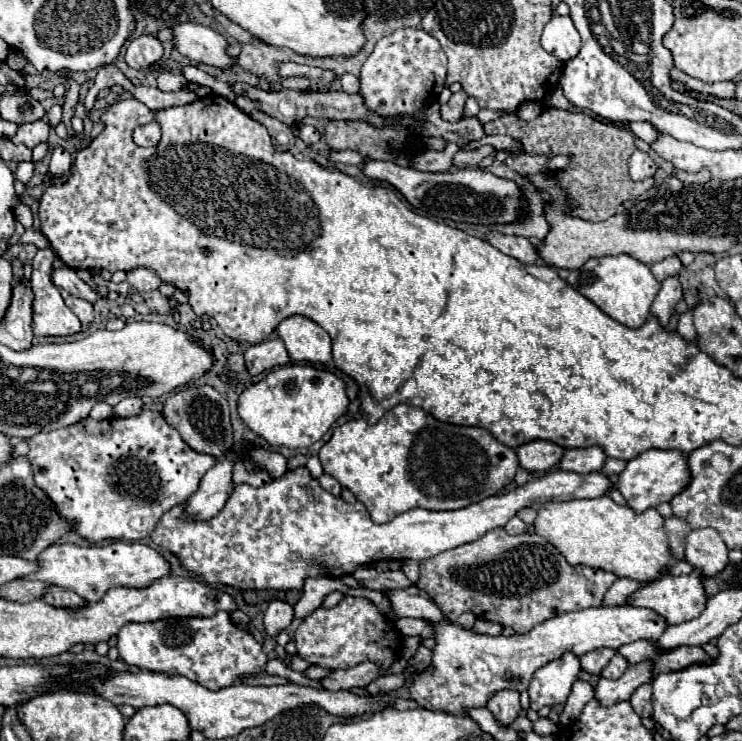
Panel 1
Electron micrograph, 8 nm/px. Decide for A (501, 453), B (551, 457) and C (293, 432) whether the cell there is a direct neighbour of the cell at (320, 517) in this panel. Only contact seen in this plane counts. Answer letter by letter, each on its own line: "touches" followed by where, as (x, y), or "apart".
A: touches (420, 507)
B: touches (547, 471)
C: apart

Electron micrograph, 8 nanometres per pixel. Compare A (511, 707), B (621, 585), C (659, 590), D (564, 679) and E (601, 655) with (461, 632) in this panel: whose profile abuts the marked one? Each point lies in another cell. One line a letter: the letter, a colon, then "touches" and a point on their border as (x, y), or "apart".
A: touches (500, 691)
B: touches (615, 605)
C: touches (651, 610)
D: touches (550, 661)
E: touches (596, 649)

